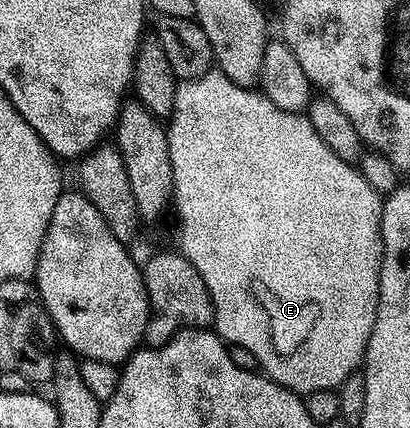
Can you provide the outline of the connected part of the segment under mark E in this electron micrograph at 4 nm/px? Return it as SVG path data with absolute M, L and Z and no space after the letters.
M208 73L179 83L175 94L174 115L167 127L167 140L175 182L173 215L175 211L176 217L179 218L177 247L193 265L193 269L201 273L201 281L205 281L205 289L209 289L209 297L215 310L215 334L232 348L240 347L241 350L248 351L259 362L257 367L262 374L282 387L288 387L300 397L314 391L339 389L347 378L362 368L369 337L377 321L379 274L383 260L383 199L380 192L375 191L369 181L365 181L354 162L337 157L337 153L333 153L333 149L329 149L329 145L325 145L325 141L317 137L317 129L313 129L306 114L281 109L258 90L237 85L221 73Z

